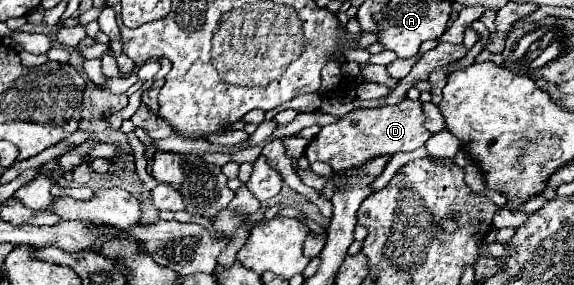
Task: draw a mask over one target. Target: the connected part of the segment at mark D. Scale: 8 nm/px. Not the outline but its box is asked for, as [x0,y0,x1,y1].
[306,98,430,170]

